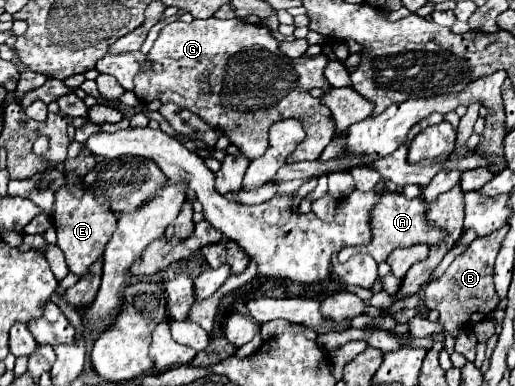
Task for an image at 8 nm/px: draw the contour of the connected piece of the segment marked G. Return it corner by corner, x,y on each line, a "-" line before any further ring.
206,18
206,20
192,20
190,24
184,22
172,22
162,28
160,36
156,38
154,46
146,54
146,58
152,62
152,68
146,74
138,74
134,78
134,94
142,102
152,102
158,98
160,102
174,102
180,108
186,108
194,112
196,116
204,118
210,126
220,126
226,130
226,136
234,146
240,148
240,152
254,160
266,152
268,146
268,128
278,122
286,120
290,116
300,118
306,130
306,138
296,146
296,150
288,156
288,164
298,160
316,160
320,158
322,150
328,146
328,142
336,136
336,126
330,110
322,106
318,98
310,96
310,88
322,88
324,94
330,92
330,86
324,78
324,68
328,64
328,56
316,54
316,56
300,56
300,58
288,58
278,50
278,40
270,34
266,26
254,26
246,24
242,20
220,20
220,18

